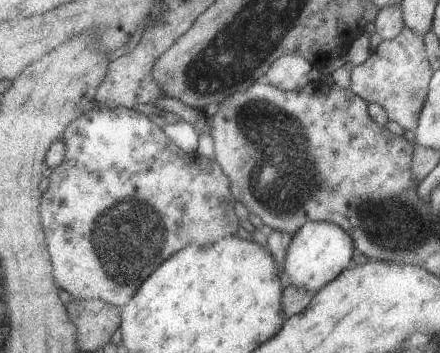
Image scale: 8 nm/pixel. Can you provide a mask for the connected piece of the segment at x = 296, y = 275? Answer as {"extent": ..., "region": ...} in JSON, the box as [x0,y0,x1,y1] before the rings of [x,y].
{"extent":[280,221,353,294],"region":[[[307,221],[304,225],[301,225],[301,228],[297,229],[290,240],[280,270],[285,271],[288,276],[287,284],[303,287],[315,294],[326,282],[333,280],[343,269],[347,269],[351,265],[353,248],[351,237],[340,226],[327,221]]]}

